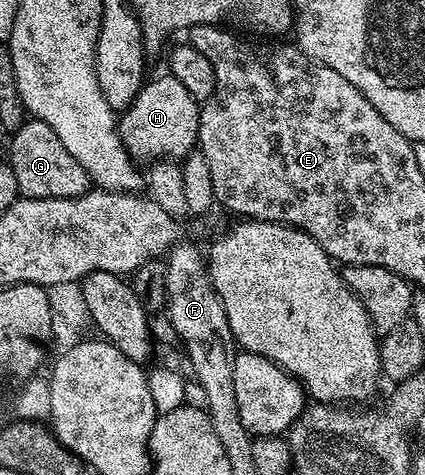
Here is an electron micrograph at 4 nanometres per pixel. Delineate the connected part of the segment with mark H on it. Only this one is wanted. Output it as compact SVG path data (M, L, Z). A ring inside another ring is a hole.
M171 73L161 79L149 78L140 88L138 97L118 119L120 140L133 160L180 161L192 154L197 146L201 104Z

